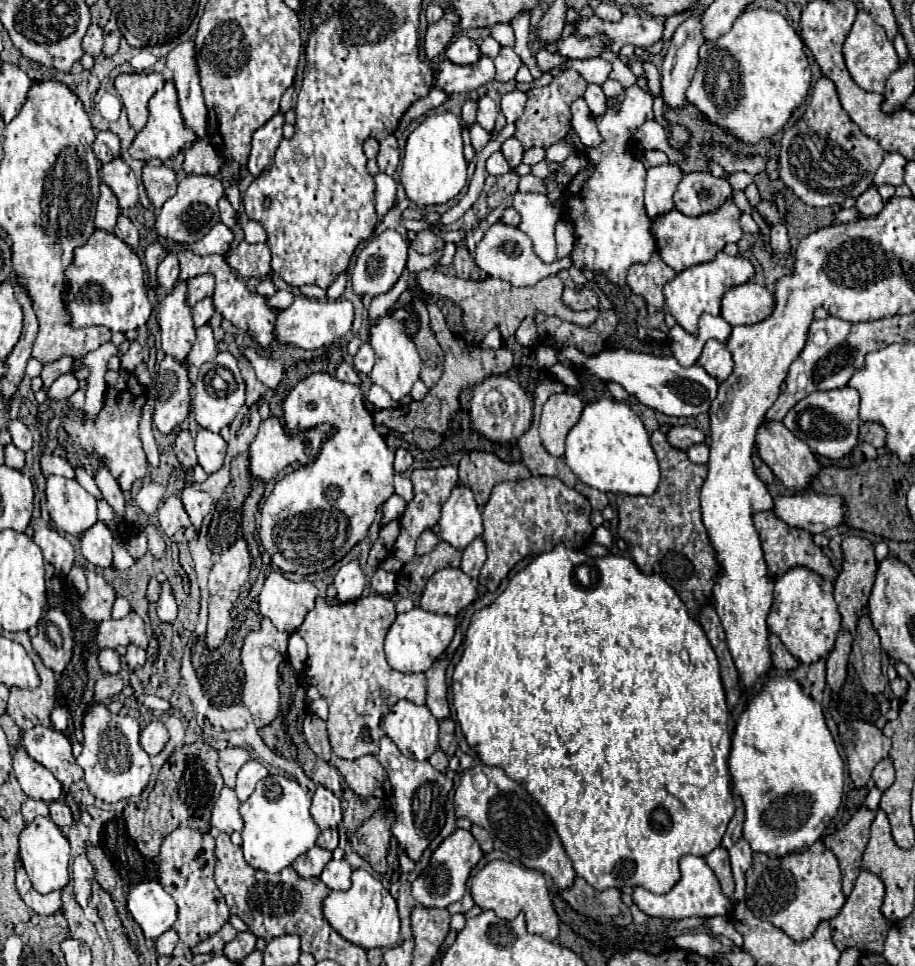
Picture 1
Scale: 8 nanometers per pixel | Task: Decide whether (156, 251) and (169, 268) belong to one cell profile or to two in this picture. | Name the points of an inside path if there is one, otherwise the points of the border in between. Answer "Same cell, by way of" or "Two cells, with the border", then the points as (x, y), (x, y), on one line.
Two cells, with the border (158, 286), (156, 279), (156, 271), (159, 267), (159, 264), (161, 263), (161, 260), (165, 258), (165, 256), (167, 256), (169, 252)

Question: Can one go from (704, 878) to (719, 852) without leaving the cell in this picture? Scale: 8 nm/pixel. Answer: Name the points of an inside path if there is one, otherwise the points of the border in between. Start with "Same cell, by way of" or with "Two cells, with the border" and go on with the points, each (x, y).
Two cells, with the border (705, 857), (709, 868), (713, 870), (721, 883), (723, 894), (730, 899)

